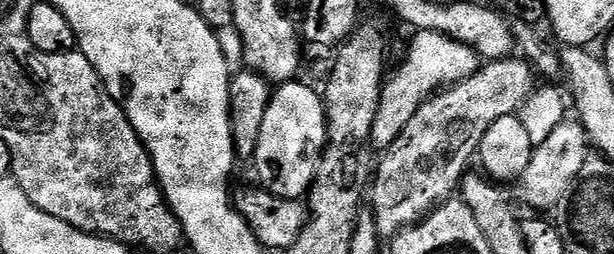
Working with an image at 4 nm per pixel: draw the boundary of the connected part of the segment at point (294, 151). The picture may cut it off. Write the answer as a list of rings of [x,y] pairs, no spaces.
[[[302,82],[282,84],[274,91],[273,101],[267,106],[267,115],[263,118],[263,130],[259,133],[259,146],[253,155],[252,163],[257,164],[257,176],[260,187],[288,200],[302,199],[313,185],[317,173],[317,162],[323,151],[323,129],[325,127],[325,105],[322,97],[317,96]]]

